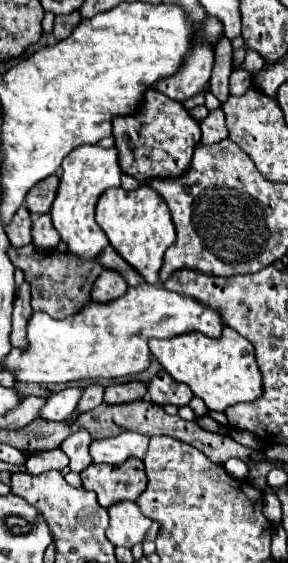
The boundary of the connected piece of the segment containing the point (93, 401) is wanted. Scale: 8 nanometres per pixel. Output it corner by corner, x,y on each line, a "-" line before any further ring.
91,384
91,386
87,386
85,390
83,390
83,394
81,394
81,400
79,400
79,404
75,406
75,410
65,418
65,422
69,422
71,424
71,420
75,420
77,418
77,414
81,412
87,412
87,410
91,410
91,408
95,408
95,406
99,406
101,402
103,402
103,386
99,386
99,384

